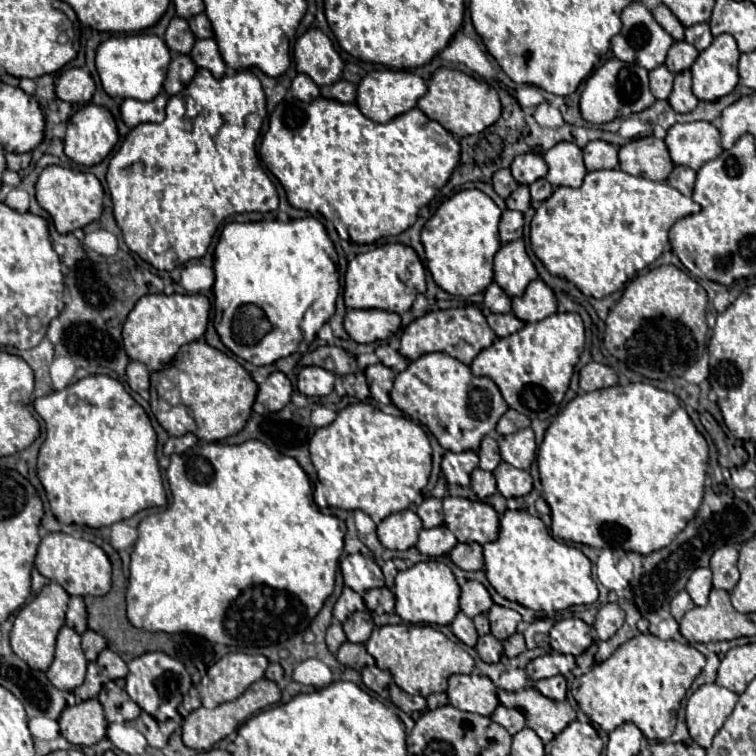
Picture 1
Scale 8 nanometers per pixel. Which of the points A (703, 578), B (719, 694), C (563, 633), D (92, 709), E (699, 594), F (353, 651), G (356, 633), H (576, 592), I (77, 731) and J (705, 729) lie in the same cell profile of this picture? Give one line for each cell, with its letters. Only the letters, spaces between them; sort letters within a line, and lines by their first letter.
A E
B J
C
D I
F
G
H

